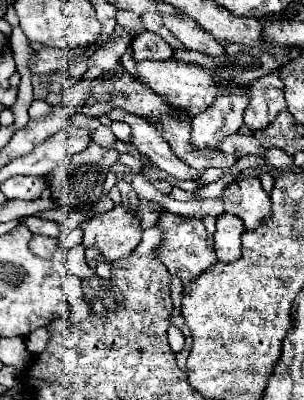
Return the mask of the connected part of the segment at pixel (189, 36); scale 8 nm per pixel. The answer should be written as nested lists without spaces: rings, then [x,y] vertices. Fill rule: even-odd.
[[[163,17],[167,29],[187,47],[193,51],[201,51],[213,59],[221,59],[227,55],[225,47],[221,43],[215,41],[215,37],[211,37],[211,33],[203,31],[199,25],[195,25],[195,21],[191,21],[187,17],[187,21],[183,21],[183,17]]]

